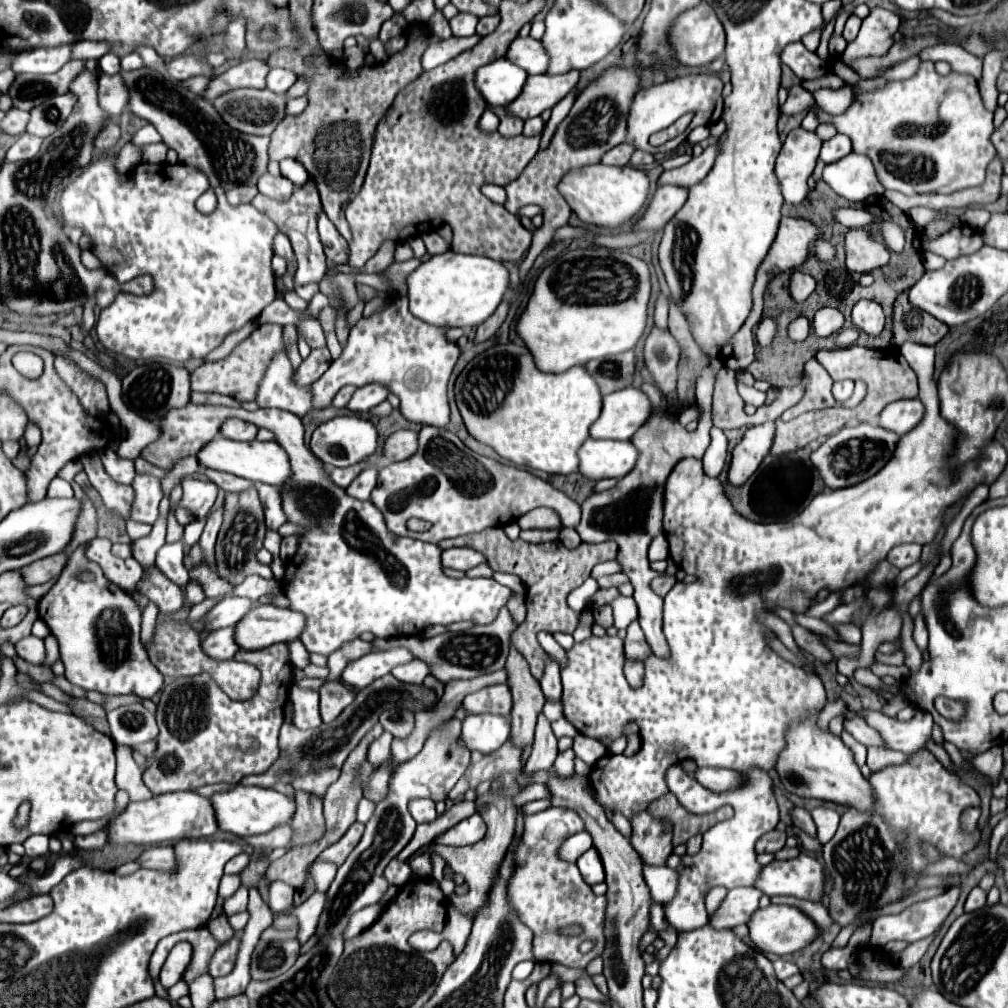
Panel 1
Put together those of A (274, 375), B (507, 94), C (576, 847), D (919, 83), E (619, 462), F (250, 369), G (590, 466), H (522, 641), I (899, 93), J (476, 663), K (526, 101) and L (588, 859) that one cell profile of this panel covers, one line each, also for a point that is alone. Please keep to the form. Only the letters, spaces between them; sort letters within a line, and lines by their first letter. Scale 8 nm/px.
A
B
C
D I
E G
F
H
J
K
L

